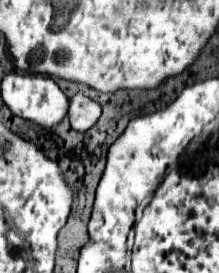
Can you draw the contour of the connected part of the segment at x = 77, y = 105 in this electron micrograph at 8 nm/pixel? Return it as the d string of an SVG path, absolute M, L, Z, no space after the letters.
M75 94L69 104L71 128L77 132L87 132L101 116L101 106L83 94Z

